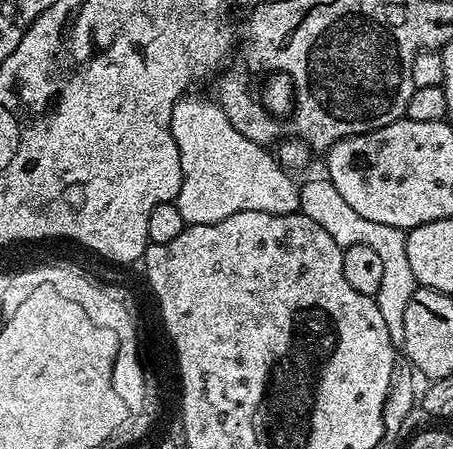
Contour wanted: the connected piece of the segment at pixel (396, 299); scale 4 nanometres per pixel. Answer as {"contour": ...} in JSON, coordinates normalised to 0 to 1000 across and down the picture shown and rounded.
{"contour":[[[706,394],[706,399],[687,399],[673,405],[660,419],[660,470],[691,492],[700,492],[700,501],[709,501],[709,510],[717,510],[726,519],[726,528],[735,528],[735,537],[744,537],[744,546],[753,552],[777,550],[779,546],[815,546],[815,555],[823,555],[839,577],[841,590],[850,597],[850,608],[841,617],[841,644],[832,644],[832,653],[823,659],[832,688],[841,688],[841,708],[850,715],[850,724],[859,724],[859,751],[865,764],[887,766],[894,751],[894,686],[903,682],[903,661],[912,661],[921,637],[912,617],[912,599],[903,592],[903,563],[898,561],[898,526],[885,510],[876,510],[868,501],[841,501],[841,492],[812,492],[808,483],[797,483],[797,474],[788,474],[779,463],[762,450],[762,439],[753,439],[753,430],[744,430],[740,414],[731,410],[728,399]]]}

